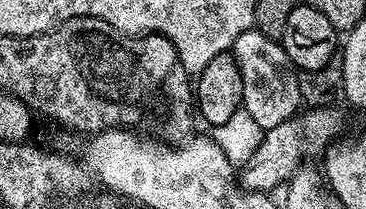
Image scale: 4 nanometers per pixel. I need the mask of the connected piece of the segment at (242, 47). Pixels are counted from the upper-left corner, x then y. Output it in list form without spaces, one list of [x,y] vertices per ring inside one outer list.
[[[254,28],[246,30],[234,42],[231,53],[241,69],[242,109],[266,132],[300,113],[303,97],[299,91],[299,74],[278,39],[265,36]]]

